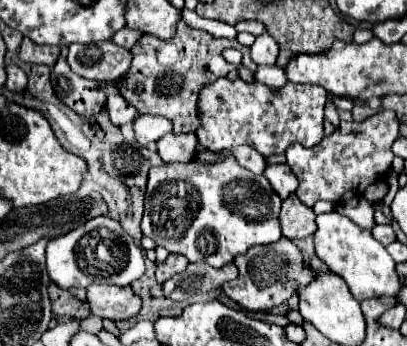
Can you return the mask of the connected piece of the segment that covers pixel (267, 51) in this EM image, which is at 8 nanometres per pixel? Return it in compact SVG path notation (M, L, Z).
M269 34L257 36L253 46L251 46L251 58L257 66L261 66L261 64L273 66L275 60L277 60L277 52L279 52L279 46Z

